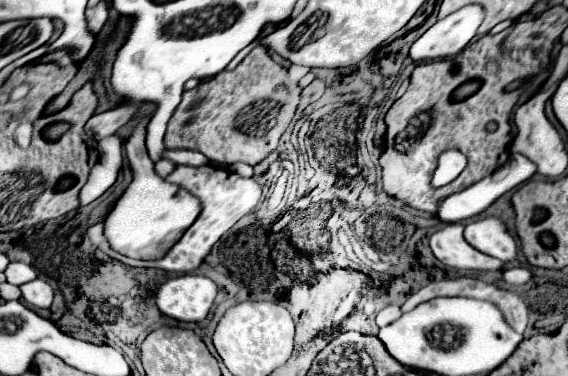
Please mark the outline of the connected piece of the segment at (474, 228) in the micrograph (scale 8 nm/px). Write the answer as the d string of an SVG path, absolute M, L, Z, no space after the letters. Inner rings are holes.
M483 218L467 224L465 240L479 252L499 260L513 260L517 254L517 240L507 232L499 218Z

